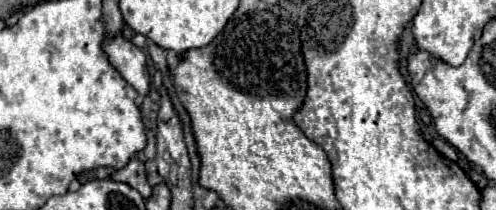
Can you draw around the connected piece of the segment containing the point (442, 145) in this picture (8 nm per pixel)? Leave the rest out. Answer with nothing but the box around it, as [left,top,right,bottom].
[432,140,458,160]

